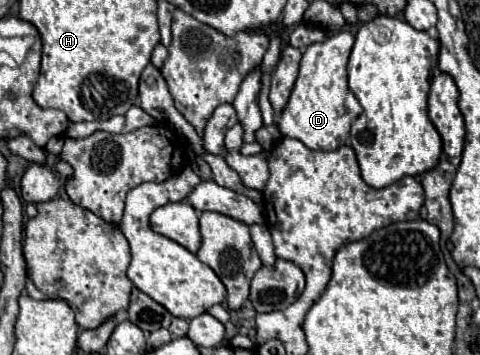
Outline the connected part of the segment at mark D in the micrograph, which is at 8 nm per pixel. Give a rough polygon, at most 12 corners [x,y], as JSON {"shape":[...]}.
{"shape":[[354,36],[302,54],[278,120],[284,136],[336,150],[362,114],[346,80]]}

